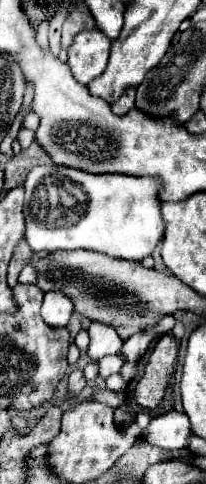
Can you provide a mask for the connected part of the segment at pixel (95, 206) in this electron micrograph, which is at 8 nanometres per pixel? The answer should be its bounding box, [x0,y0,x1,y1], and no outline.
[25,165,165,261]

